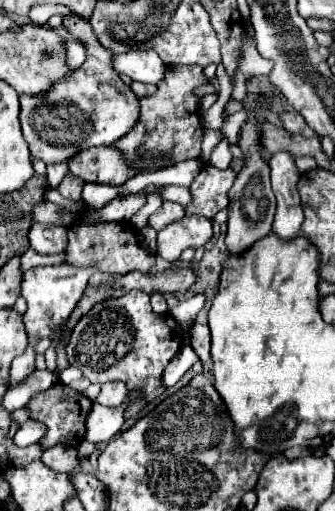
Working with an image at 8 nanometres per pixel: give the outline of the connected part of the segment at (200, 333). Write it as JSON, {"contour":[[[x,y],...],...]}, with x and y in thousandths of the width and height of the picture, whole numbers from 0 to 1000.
{"contour":[[[582,630],[570,642],[570,677],[588,689],[594,705],[612,716],[630,716],[630,701],[624,701],[624,677],[630,677],[630,654],[624,654],[624,638]]]}

